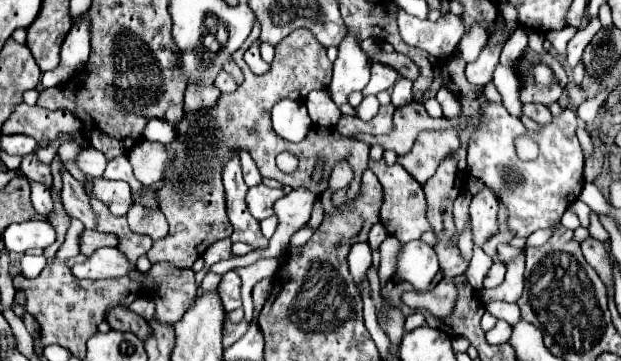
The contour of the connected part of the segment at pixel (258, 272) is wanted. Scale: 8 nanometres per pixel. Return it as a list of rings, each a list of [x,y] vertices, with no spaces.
[[[265,258],[265,259],[259,259],[257,262],[270,262],[270,265],[262,265],[259,263],[254,263],[252,265],[246,266],[246,267],[239,267],[239,268],[246,268],[246,269],[235,269],[239,276],[241,277],[242,286],[241,286],[241,297],[243,299],[242,307],[244,310],[244,318],[245,320],[250,324],[252,323],[253,318],[253,311],[254,311],[254,305],[252,300],[252,289],[254,285],[266,277],[272,277],[277,272],[277,269],[279,267],[278,259],[276,258]]]

